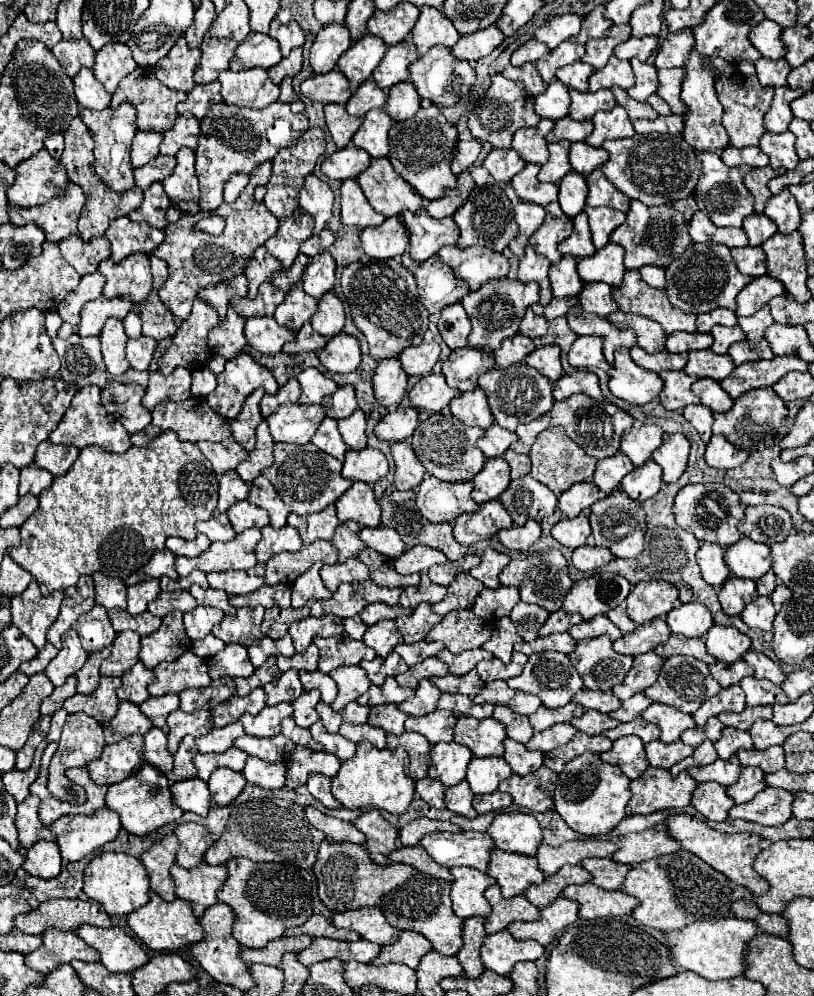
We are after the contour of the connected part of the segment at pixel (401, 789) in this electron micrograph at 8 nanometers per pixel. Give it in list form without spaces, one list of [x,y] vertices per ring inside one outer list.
[[[358,742],[354,758],[342,762],[338,774],[332,778],[334,798],[350,810],[358,808],[380,808],[390,814],[404,814],[414,798],[414,780],[406,774],[410,760],[402,748],[378,750],[370,742]]]

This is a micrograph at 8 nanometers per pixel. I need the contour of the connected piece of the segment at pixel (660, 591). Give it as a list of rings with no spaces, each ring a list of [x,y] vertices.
[[[664,580],[638,582],[626,598],[628,614],[636,624],[646,624],[654,618],[666,618],[666,614],[678,604],[678,588]]]

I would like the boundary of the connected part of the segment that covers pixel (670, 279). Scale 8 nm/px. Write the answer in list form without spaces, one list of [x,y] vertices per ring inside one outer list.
[[[690,244],[670,266],[666,266],[666,294],[670,302],[682,312],[702,314],[716,308],[736,310],[738,292],[750,284],[752,278],[746,278],[738,272],[730,248],[724,244]]]

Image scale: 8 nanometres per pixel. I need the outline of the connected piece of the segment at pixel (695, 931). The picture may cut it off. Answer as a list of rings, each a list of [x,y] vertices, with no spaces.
[[[730,916],[730,918],[694,922],[682,930],[664,932],[664,938],[672,952],[672,958],[684,970],[690,970],[690,972],[694,972],[702,978],[708,978],[708,980],[724,980],[724,978],[734,978],[744,972],[744,966],[746,966],[744,964],[744,948],[756,932],[758,930],[756,930],[754,922]]]

